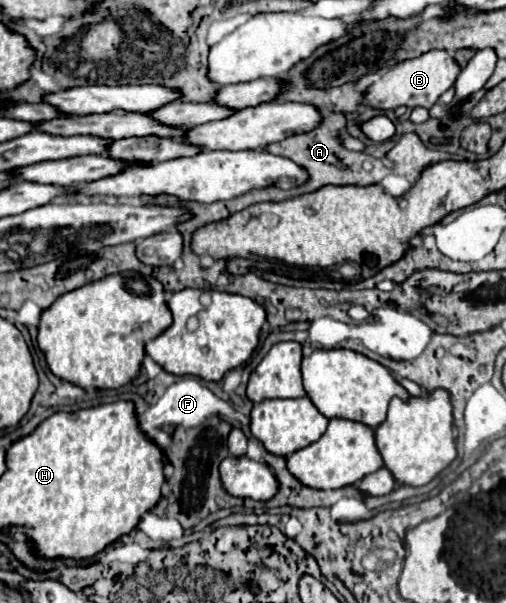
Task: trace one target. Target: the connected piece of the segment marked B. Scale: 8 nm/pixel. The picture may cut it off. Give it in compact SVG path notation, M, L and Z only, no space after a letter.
M428 51L416 59L398 63L394 69L384 73L376 83L366 87L364 103L368 107L380 109L380 111L390 111L400 105L430 109L438 101L438 97L452 87L458 73L460 73L458 63L446 51Z

